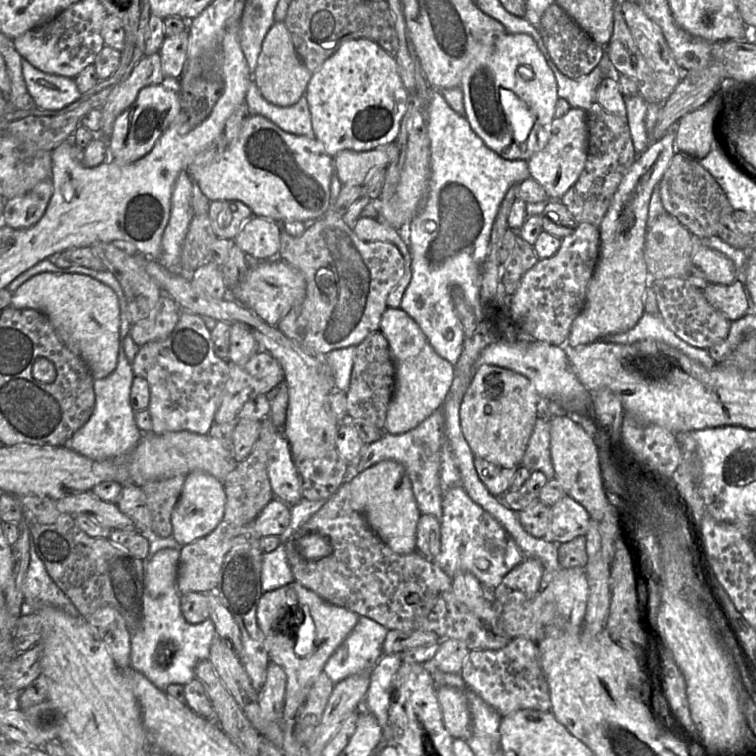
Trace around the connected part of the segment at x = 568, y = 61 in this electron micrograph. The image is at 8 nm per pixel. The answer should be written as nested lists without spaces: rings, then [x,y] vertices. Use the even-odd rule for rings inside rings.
[[[556,2],[543,13],[539,33],[555,65],[571,79],[590,74],[605,53],[605,47],[596,43]]]

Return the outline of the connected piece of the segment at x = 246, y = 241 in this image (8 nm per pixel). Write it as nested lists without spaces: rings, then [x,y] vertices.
[[[253,216],[241,227],[233,240],[245,253],[259,261],[278,258],[282,224],[263,217]]]

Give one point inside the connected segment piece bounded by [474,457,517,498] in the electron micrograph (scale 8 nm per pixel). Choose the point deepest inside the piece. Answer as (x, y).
(497, 479)

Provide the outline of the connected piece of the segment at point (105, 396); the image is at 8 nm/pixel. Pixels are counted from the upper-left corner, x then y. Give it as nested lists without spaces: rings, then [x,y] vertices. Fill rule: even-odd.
[[[119,342],[118,362],[115,370],[107,377],[94,380],[95,408],[87,423],[77,430],[67,440],[64,446],[92,460],[103,461],[110,458],[118,458],[131,451],[143,437],[143,433],[135,422],[135,411],[130,403],[131,386],[135,375],[132,370],[132,363],[126,357],[124,343]]]

